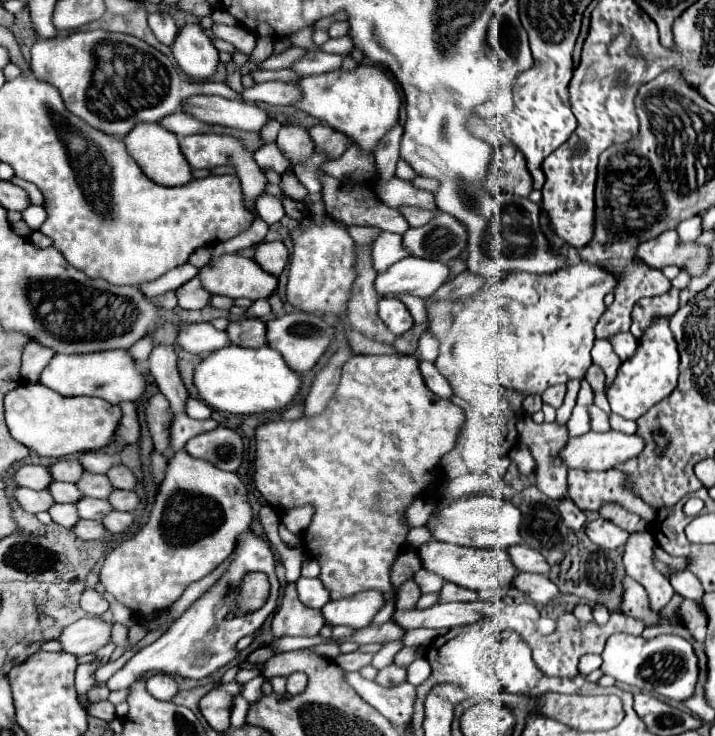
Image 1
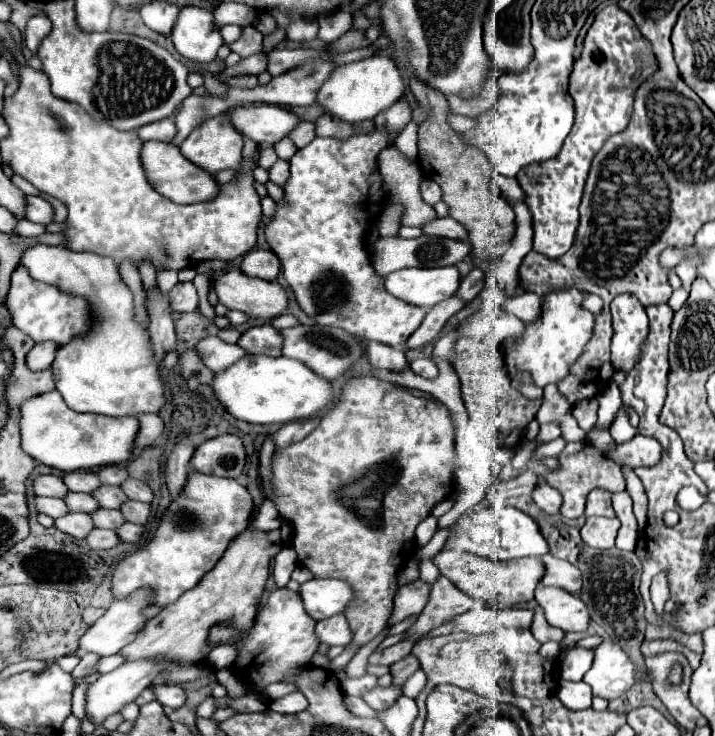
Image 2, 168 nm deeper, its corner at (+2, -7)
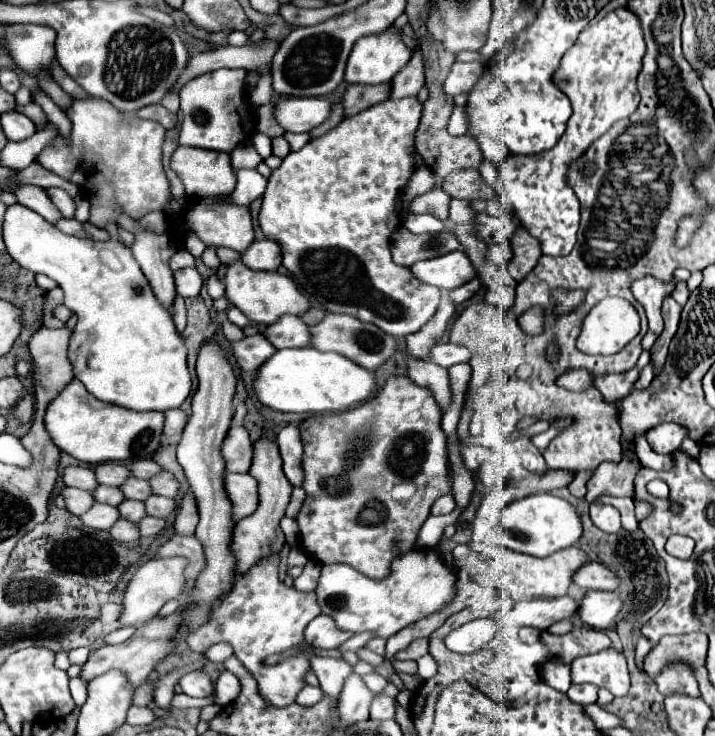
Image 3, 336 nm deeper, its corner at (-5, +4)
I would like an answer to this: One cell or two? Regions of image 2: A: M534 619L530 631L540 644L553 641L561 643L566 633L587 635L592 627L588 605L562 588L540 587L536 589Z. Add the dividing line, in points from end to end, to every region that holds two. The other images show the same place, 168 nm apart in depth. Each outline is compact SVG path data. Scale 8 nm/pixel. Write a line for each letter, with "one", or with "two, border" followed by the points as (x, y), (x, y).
A: two, border (537, 604), (543, 611), (545, 618), (565, 633)

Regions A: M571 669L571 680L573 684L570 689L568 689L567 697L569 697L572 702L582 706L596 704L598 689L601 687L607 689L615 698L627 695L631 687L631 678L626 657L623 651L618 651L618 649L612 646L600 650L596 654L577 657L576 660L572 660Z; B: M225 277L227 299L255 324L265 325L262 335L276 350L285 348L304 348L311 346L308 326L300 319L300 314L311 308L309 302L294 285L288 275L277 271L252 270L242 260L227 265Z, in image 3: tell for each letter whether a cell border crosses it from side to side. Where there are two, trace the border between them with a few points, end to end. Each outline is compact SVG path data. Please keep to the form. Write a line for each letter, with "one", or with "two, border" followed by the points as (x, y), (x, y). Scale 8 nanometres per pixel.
A: two, border (573, 684), (591, 682), (599, 687)
B: two, border (299, 316), (285, 313), (266, 326)

